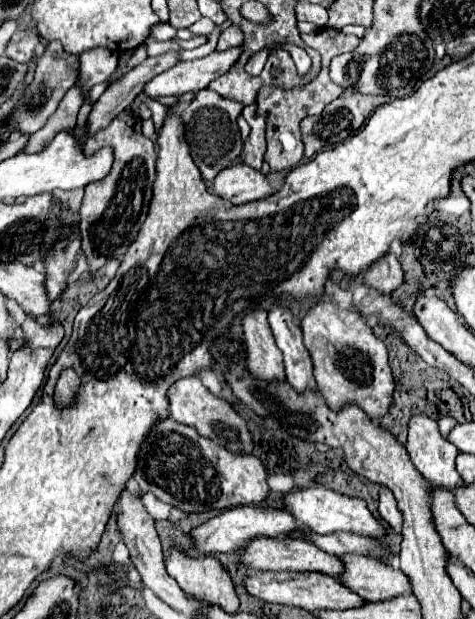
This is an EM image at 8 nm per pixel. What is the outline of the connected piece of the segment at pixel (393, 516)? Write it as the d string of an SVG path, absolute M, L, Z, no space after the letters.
M381 488L379 492L379 512L381 512L381 518L397 532L401 534L401 526L403 526L403 516L397 508L397 500L391 496L389 490Z

